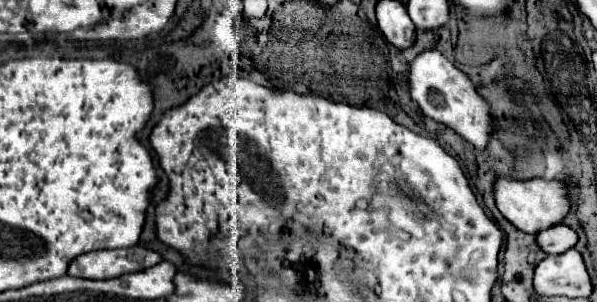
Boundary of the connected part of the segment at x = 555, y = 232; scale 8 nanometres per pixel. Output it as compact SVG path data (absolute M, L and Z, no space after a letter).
M554 225L550 229L544 229L536 237L540 249L548 255L560 255L568 249L572 249L578 243L578 235L568 225Z

